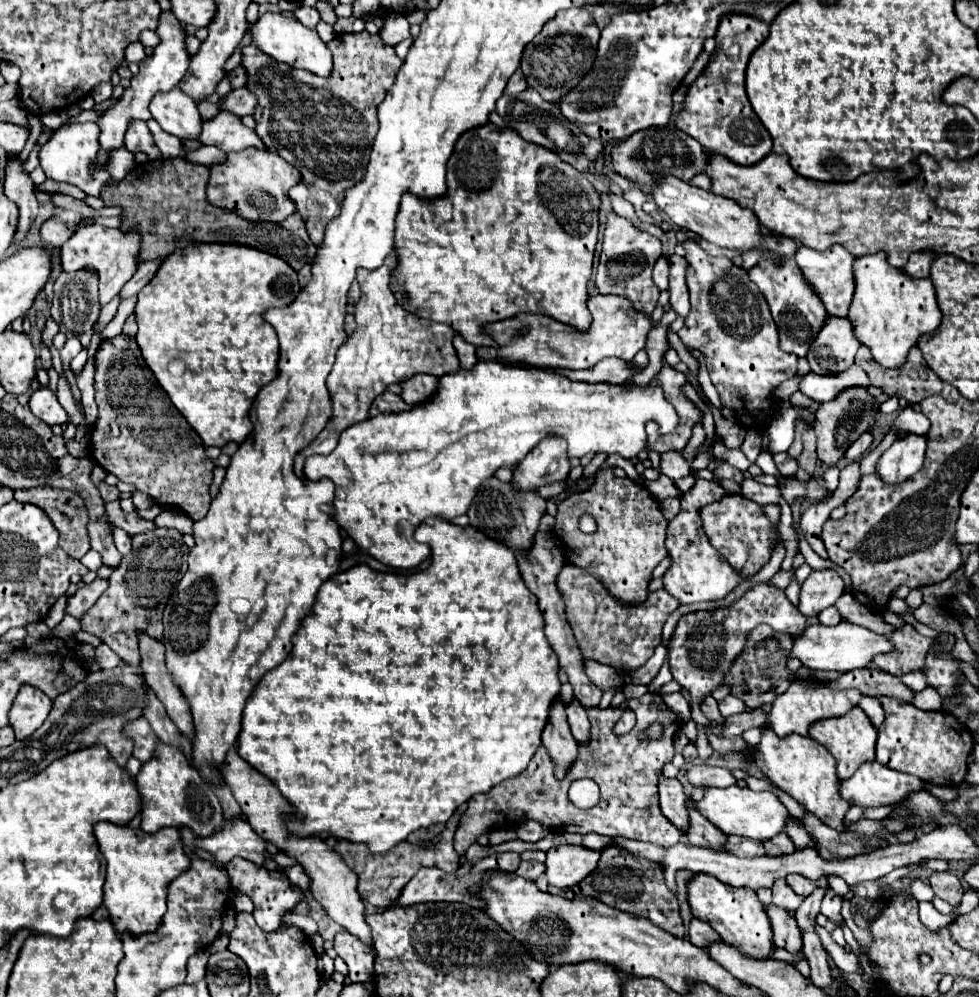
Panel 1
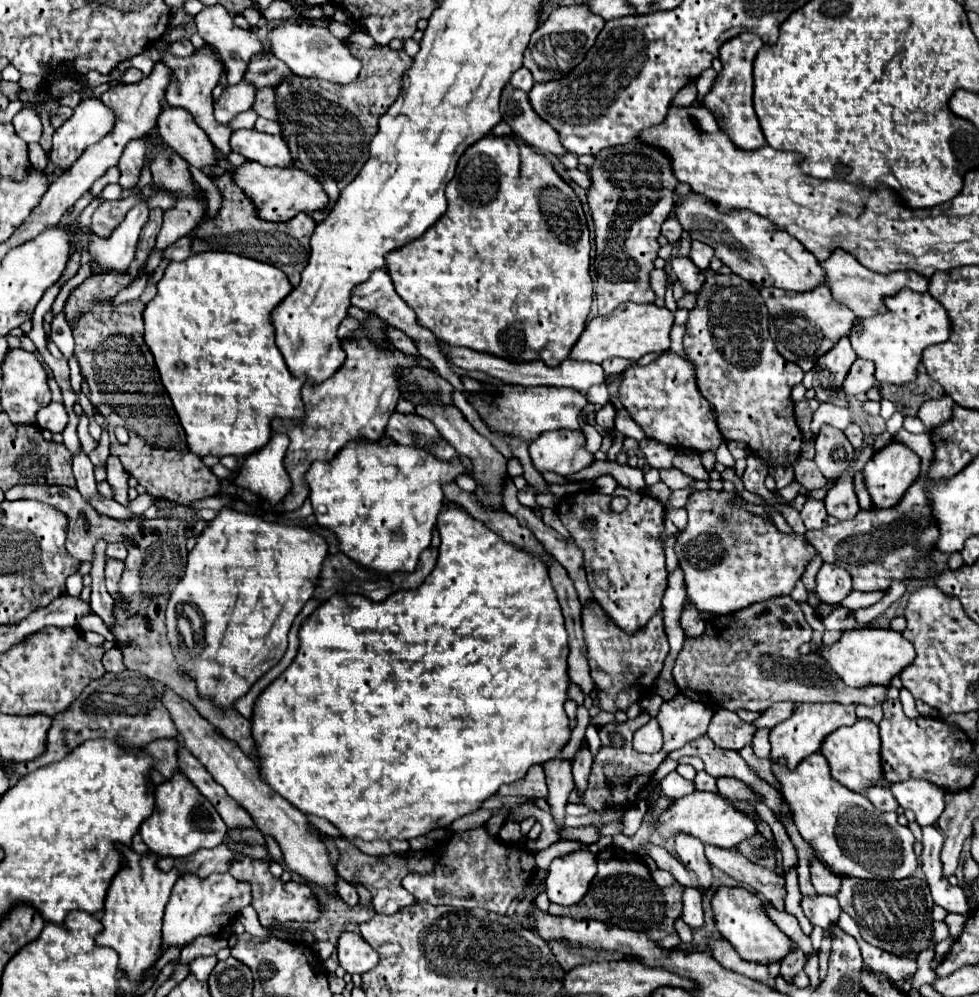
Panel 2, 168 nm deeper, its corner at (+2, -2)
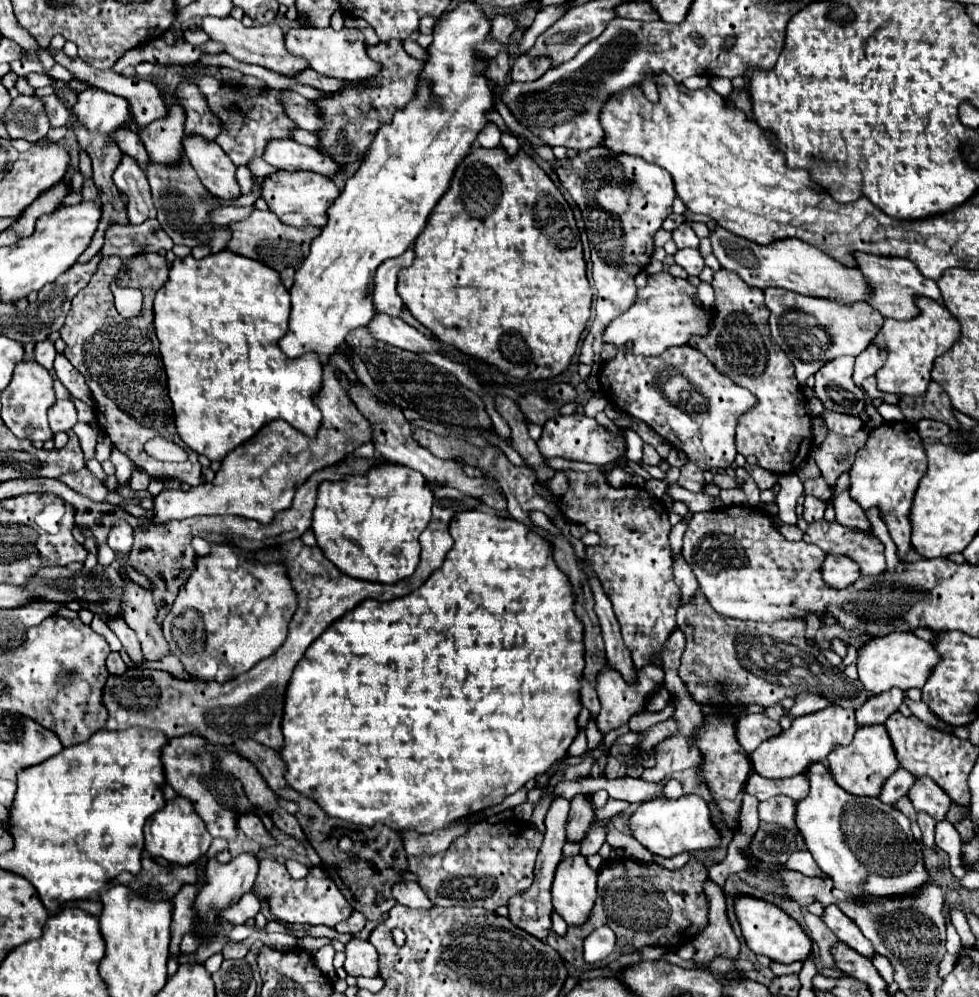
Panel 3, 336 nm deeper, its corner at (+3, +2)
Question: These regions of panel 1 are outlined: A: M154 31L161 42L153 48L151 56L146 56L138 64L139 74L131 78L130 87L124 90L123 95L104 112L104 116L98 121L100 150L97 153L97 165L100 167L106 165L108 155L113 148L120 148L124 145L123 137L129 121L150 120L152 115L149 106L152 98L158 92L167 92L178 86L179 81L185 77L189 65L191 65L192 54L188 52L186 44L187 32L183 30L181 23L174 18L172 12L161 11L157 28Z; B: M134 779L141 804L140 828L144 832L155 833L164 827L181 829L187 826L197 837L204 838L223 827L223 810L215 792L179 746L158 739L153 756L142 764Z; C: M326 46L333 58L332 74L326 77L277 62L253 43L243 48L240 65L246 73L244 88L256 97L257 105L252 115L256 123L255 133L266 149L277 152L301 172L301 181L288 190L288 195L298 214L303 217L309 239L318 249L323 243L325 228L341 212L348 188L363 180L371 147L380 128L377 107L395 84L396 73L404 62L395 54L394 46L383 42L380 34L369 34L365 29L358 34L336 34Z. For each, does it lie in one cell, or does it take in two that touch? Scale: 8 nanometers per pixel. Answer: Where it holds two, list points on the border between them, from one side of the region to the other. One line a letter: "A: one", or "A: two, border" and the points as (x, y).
A: one
B: one
C: one

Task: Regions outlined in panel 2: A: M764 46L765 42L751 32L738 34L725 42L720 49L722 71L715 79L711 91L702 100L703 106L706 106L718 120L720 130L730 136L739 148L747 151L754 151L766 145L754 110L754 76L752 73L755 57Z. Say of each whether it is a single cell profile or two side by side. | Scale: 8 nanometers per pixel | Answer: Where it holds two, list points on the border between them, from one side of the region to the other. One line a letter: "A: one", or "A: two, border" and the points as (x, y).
A: one

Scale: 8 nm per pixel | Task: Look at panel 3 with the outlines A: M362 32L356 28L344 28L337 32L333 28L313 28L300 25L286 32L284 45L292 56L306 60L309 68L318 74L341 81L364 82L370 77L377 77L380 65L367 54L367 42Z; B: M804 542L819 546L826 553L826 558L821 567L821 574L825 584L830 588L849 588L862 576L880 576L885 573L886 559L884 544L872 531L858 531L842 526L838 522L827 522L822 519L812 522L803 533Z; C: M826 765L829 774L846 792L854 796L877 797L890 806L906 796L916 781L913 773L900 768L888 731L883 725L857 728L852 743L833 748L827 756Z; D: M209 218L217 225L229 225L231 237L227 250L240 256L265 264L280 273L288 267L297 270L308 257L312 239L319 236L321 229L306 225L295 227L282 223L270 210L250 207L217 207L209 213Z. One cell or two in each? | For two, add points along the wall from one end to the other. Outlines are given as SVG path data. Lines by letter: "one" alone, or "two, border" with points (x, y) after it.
A: one
B: two, border (826, 555), (833, 553), (851, 558), (858, 565), (861, 574)
C: two, border (900, 768), (896, 769), (883, 782), (877, 797)
D: two, border (253, 207), (246, 217), (238, 221), (231, 221), (228, 224)

